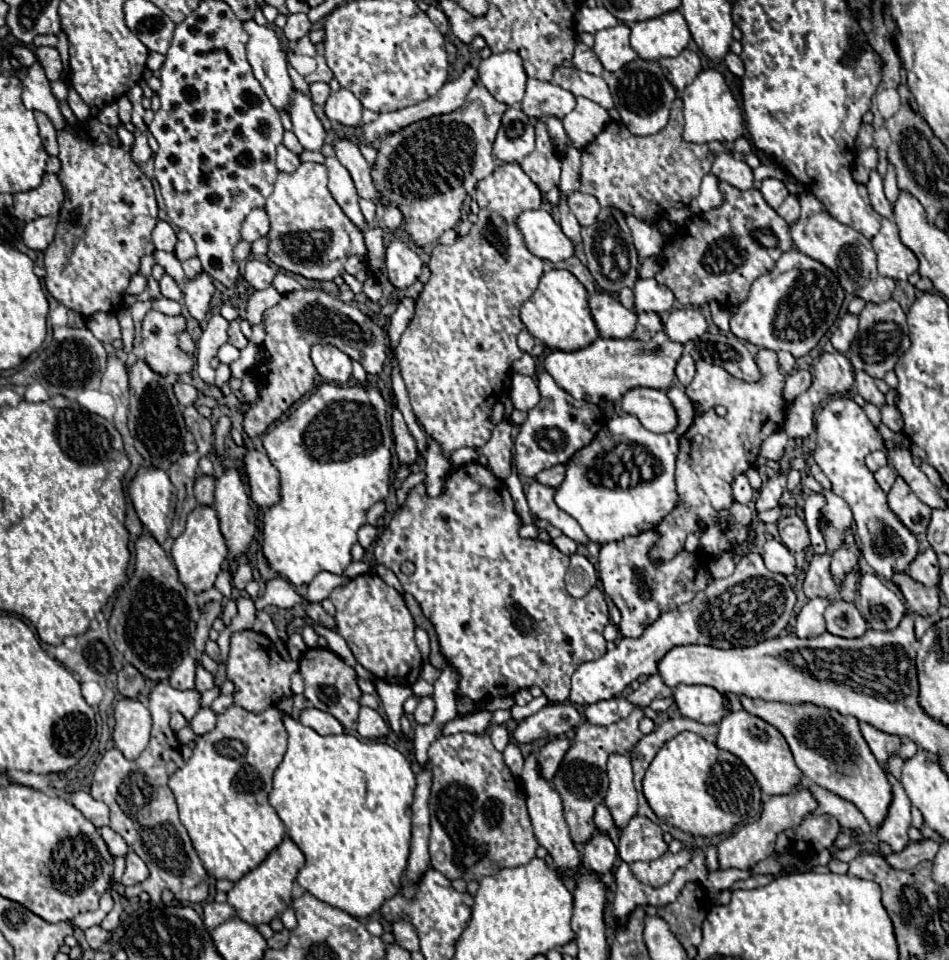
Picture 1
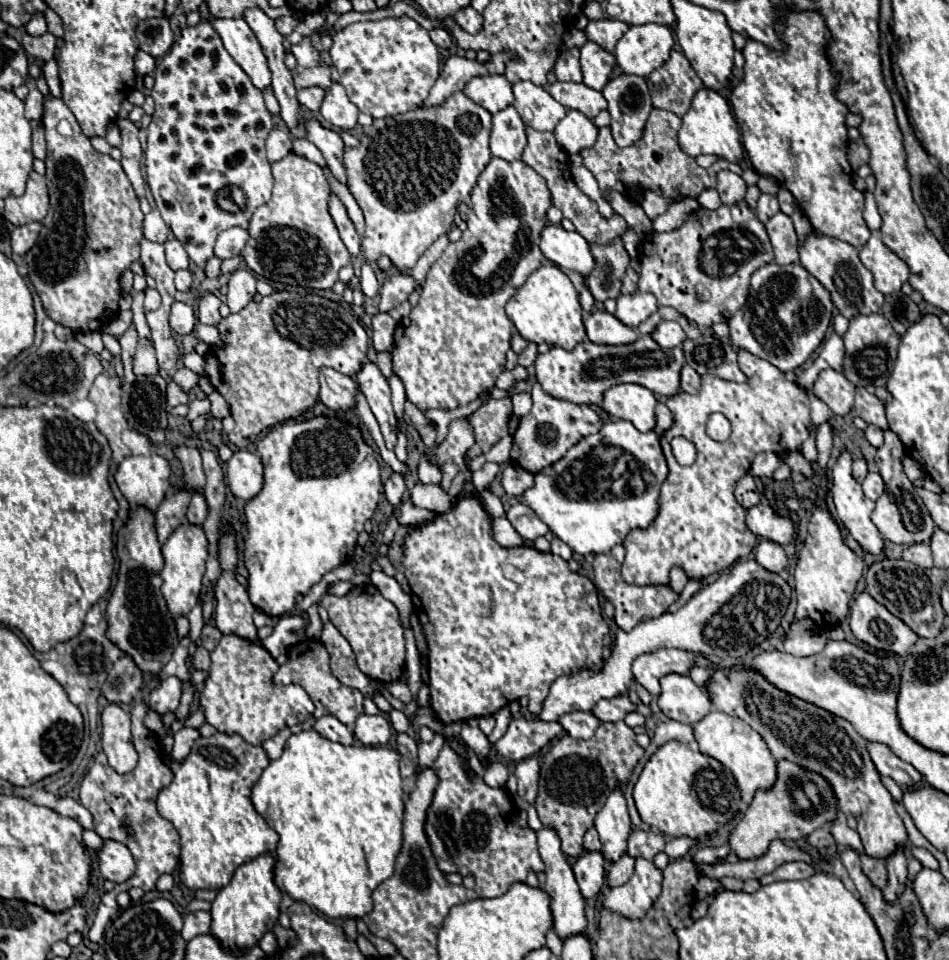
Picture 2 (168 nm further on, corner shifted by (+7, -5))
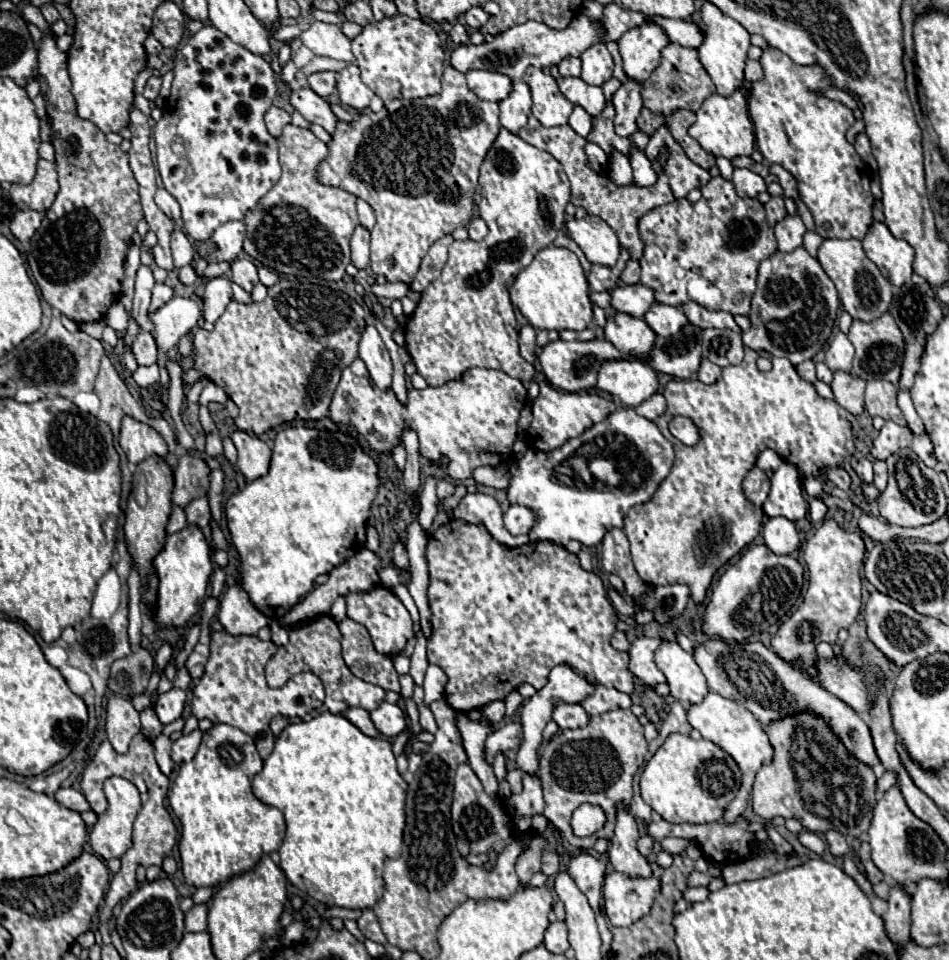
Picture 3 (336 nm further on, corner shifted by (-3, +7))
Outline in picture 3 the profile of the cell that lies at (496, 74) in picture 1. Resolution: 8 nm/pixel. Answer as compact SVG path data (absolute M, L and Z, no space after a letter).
M474 70L466 74L470 90L482 98L482 100L494 100L500 102L512 92L512 78L502 76L500 72L486 72L486 70Z

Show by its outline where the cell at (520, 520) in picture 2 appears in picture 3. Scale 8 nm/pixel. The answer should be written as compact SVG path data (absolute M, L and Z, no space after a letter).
M512 504L504 514L504 524L510 534L528 534L536 524L536 514L520 504Z

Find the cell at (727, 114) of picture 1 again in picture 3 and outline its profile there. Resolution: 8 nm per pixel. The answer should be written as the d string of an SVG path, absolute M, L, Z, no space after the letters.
M734 90L730 96L722 96L718 92L710 94L702 106L696 112L696 122L690 126L690 136L698 140L698 144L714 154L714 156L724 156L724 158L734 158L734 156L750 156L754 152L754 124L748 114L748 104L746 96L740 90Z

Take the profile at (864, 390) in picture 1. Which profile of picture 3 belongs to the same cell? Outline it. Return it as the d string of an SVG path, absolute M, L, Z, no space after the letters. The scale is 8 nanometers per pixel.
M868 380L866 384L866 410L870 416L882 416L900 426L906 426L904 414L896 404L896 386L886 380Z

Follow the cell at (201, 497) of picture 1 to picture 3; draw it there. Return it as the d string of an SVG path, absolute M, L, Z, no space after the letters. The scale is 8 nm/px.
M198 498L198 500L192 500L188 506L186 506L186 518L188 522L204 528L208 522L210 522L210 508L208 508L208 498Z

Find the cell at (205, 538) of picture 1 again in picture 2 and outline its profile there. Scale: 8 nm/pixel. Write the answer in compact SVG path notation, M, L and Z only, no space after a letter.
M182 522L174 534L166 540L162 546L164 556L164 568L160 570L160 578L164 580L160 586L160 592L168 604L168 610L172 616L188 616L188 612L194 608L198 594L202 590L202 578L206 572L206 558L208 558L208 540L204 536L204 530L200 526L192 526L188 522Z

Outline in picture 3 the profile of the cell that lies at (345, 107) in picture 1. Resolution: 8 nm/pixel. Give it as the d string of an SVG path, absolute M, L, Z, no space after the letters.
M350 64L348 68L344 68L342 72L336 74L336 90L338 90L338 98L342 106L352 106L358 112L362 112L364 108L368 108L370 100L372 100L372 90L362 82L360 78L360 70Z

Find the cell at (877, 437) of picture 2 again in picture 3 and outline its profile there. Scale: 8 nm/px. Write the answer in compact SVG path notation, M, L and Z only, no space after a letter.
M888 420L888 422L882 426L878 438L874 440L872 456L878 458L878 460L886 460L890 454L894 454L894 452L910 446L910 442L912 442L912 432L910 432L910 428L898 426L896 422Z

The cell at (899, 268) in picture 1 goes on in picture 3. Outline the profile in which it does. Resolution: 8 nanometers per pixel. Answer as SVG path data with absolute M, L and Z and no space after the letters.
M874 222L862 240L866 256L880 268L880 272L894 284L902 286L912 276L914 248L892 236L884 222Z

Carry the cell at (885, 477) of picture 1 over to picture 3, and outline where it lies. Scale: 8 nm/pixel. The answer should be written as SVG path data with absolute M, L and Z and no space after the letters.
M874 460L874 486L878 490L886 488L886 480L888 480L888 468L882 460Z

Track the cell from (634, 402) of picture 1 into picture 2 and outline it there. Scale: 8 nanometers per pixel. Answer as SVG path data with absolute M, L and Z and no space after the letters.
M616 384L604 392L600 404L608 414L630 420L640 432L650 432L656 424L654 394L640 384Z

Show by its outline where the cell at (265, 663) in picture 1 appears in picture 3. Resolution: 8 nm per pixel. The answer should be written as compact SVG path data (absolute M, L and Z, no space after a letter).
M212 632L210 660L206 672L194 688L192 714L210 722L224 722L242 732L256 736L256 748L266 760L274 748L274 736L270 732L270 720L276 716L304 718L324 704L324 686L312 672L300 672L292 676L282 688L270 688L264 676L264 666L274 656L278 646L264 642L258 636L232 636L228 632Z

